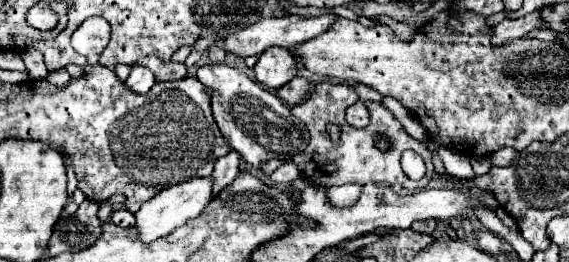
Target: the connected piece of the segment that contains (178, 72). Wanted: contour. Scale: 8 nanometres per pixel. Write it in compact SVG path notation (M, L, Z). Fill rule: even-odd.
M144 57L138 63L144 65L144 67L148 67L150 71L154 71L154 75L158 77L158 81L178 81L178 79L182 79L182 77L188 75L186 65L184 63L176 63L176 61L164 63L164 61L158 61L158 57Z

